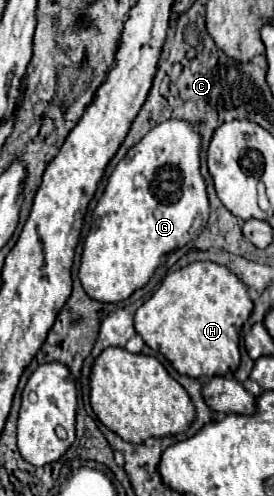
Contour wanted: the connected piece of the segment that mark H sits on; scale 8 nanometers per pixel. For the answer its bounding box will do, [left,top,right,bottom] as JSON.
[134,261,254,379]

